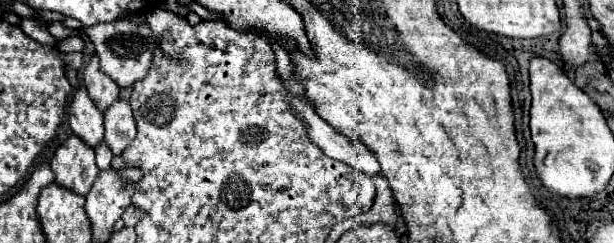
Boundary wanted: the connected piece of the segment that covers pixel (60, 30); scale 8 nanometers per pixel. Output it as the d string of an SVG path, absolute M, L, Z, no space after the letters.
M59 21L47 23L47 29L49 29L49 33L51 33L57 41L61 41L61 39L65 39L65 37L77 36L75 29L69 29L69 27L65 27L63 23L59 23Z

